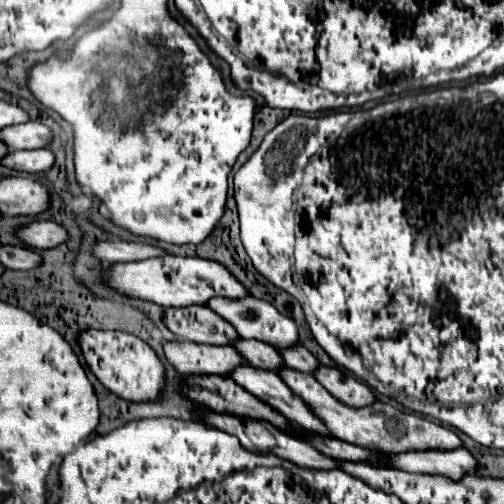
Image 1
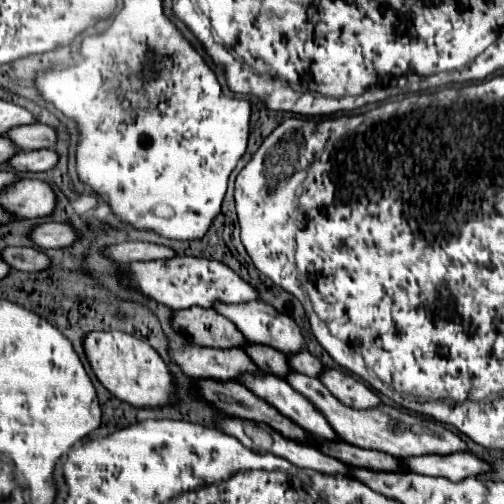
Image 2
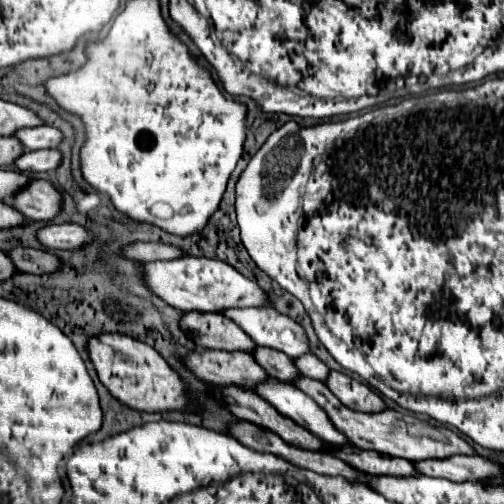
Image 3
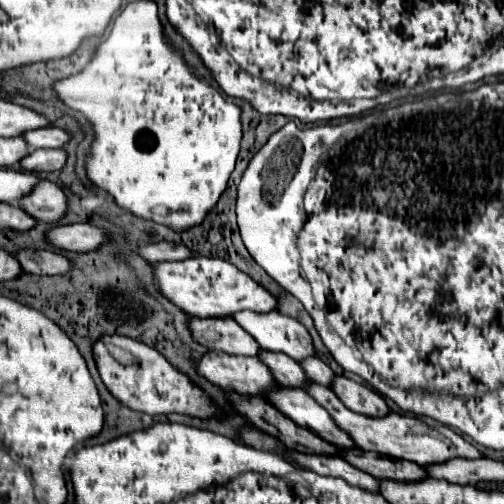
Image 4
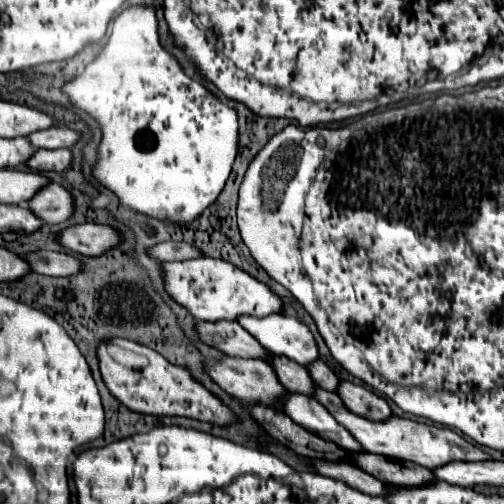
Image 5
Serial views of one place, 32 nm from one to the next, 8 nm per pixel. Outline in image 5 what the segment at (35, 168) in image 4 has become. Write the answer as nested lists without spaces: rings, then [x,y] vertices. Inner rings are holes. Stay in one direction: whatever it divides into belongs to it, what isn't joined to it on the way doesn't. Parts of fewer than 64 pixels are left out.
[[[60,148],[60,150],[36,150],[28,160],[26,160],[26,168],[34,170],[34,172],[62,172],[68,168],[72,160],[70,150]]]

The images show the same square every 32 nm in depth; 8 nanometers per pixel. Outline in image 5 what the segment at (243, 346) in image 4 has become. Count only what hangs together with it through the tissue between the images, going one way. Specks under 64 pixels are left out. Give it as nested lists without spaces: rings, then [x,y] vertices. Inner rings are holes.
[[[220,320],[220,324],[196,322],[196,334],[204,344],[228,356],[262,358],[262,360],[270,356],[270,352],[264,350],[254,336],[250,336],[238,322],[232,320]]]

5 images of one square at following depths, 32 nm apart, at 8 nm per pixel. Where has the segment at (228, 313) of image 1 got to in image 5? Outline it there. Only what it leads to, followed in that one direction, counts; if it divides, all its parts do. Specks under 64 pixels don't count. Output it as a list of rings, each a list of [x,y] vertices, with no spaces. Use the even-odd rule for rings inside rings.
[[[284,314],[272,316],[240,316],[240,326],[244,326],[268,352],[288,356],[298,364],[308,364],[318,358],[316,342],[306,324]]]

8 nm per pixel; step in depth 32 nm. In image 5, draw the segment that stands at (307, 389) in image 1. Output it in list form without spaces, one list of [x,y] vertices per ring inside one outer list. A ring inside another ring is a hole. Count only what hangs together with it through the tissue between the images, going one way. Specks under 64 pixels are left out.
[[[316,386],[314,398],[336,418],[338,424],[342,424],[358,440],[358,444],[366,452],[374,452],[374,454],[394,458],[394,460],[408,460],[408,462],[420,464],[424,468],[438,468],[438,466],[444,466],[444,464],[454,462],[454,460],[470,462],[470,460],[488,460],[490,458],[478,446],[464,440],[460,434],[456,434],[450,428],[428,426],[424,422],[416,422],[416,420],[400,418],[400,416],[392,416],[392,420],[382,420],[382,422],[364,420],[364,416],[356,416],[354,412],[348,412],[348,408],[344,408],[344,402],[340,400],[338,394],[328,392],[320,386]]]

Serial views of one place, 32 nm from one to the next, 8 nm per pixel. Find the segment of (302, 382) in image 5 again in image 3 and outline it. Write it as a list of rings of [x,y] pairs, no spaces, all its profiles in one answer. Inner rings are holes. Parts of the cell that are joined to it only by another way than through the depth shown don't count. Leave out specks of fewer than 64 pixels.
[[[258,346],[256,352],[252,352],[252,356],[270,376],[274,376],[274,378],[278,378],[282,382],[290,382],[290,380],[294,380],[300,374],[296,370],[292,358],[284,356],[284,352],[276,352],[272,348]]]

